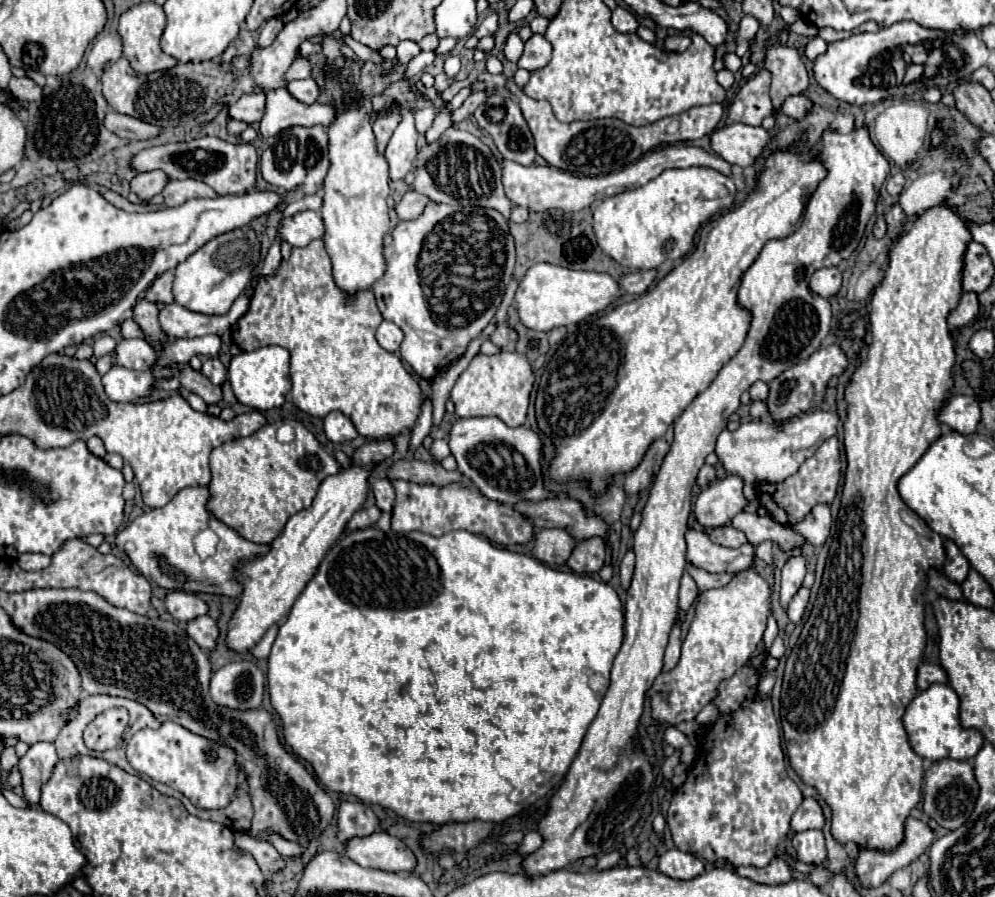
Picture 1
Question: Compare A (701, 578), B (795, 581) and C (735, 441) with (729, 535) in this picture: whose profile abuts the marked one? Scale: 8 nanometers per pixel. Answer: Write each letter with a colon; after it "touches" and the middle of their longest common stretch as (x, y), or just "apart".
A: apart
B: apart
C: apart

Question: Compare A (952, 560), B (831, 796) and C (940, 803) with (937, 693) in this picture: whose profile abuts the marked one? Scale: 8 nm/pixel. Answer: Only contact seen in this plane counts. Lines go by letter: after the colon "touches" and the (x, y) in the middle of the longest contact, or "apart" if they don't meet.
A: apart
B: touches (906, 730)
C: touches (952, 759)

